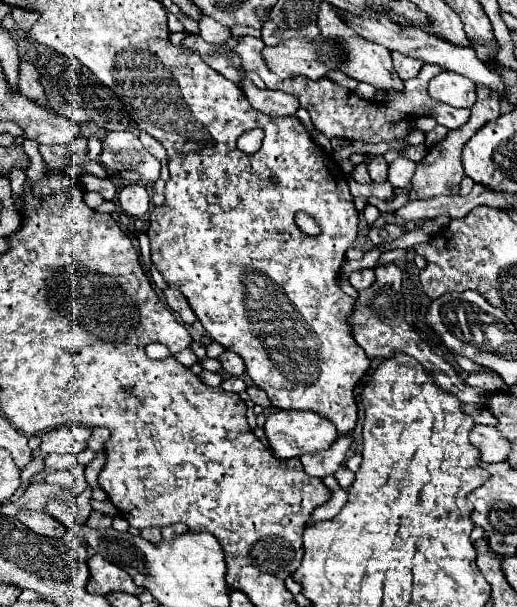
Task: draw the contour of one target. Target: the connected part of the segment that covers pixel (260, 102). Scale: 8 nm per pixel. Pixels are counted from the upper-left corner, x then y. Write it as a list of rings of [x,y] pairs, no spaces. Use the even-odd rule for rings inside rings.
[[[243,78],[243,92],[247,100],[251,102],[251,106],[255,110],[261,110],[267,116],[275,116],[275,118],[293,116],[299,110],[299,102],[297,98],[293,98],[293,94],[275,92],[275,90],[259,90],[253,86],[249,78]]]

